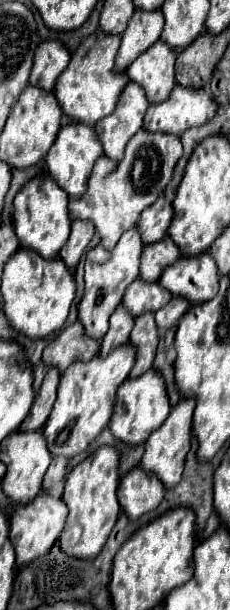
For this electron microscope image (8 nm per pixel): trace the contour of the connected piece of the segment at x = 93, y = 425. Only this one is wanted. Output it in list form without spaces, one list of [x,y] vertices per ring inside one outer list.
[[[126,343],[118,349],[112,349],[108,355],[98,353],[86,363],[74,361],[60,375],[58,397],[44,427],[44,435],[46,435],[48,449],[52,455],[60,455],[66,459],[76,457],[78,453],[86,451],[90,441],[94,441],[100,435],[100,431],[112,419],[116,389],[128,377],[134,365],[134,357],[136,357],[134,345]]]

